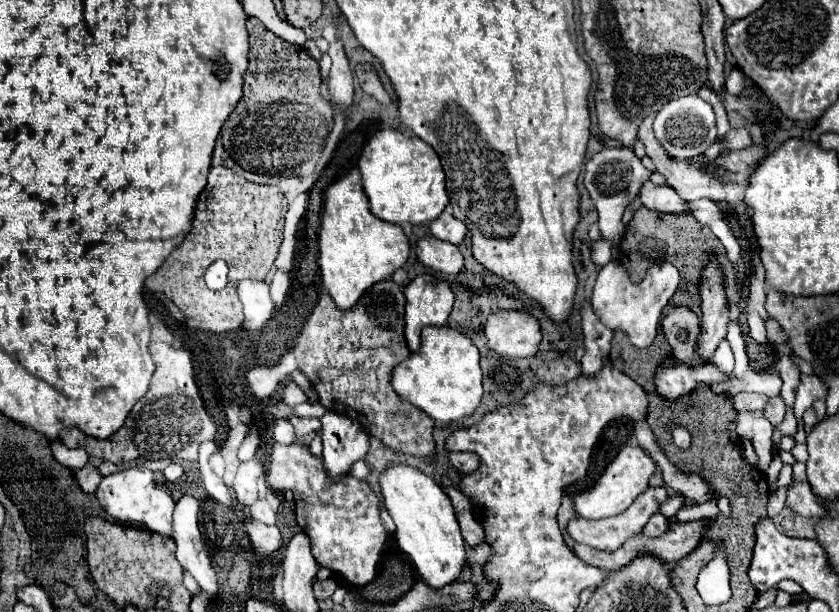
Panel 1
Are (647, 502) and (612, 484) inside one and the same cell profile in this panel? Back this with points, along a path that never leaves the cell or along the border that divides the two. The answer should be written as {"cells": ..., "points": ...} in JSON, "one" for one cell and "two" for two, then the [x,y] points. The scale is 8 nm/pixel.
{"cells":"two","points":[[577,515],[591,520],[602,520],[609,518],[609,516],[616,516],[627,510],[635,501],[635,498],[649,487]]}

